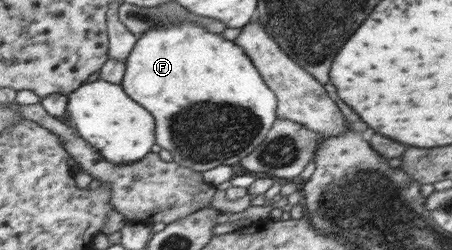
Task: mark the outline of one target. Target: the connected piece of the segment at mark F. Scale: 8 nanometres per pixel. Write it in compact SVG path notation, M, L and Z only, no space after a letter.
M190 20L172 22L168 25L157 25L144 32L136 42L126 62L127 71L122 83L123 88L130 97L134 98L156 117L156 125L158 125L156 127L157 144L171 152L173 161L182 164L184 167L204 172L219 165L242 164L245 157L248 157L267 140L268 134L278 118L277 108L279 107L279 101L277 95L268 87L268 83L264 82L264 78L262 78L260 71L256 68L255 62L252 61L245 49L240 47L235 41L225 38L222 33L210 33L204 27L192 23Z

